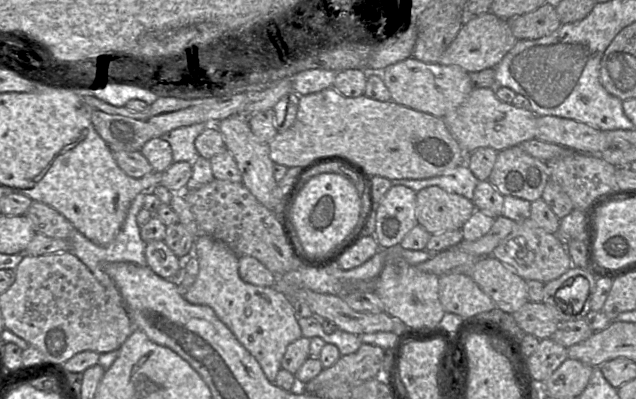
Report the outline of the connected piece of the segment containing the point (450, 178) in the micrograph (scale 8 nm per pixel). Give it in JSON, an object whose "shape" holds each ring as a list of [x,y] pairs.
{"shape":[[[463,163],[452,171],[440,176],[427,179],[395,179],[391,180],[391,182],[392,186],[406,186],[415,192],[419,192],[426,187],[439,186],[448,192],[456,193],[472,200],[479,180],[474,176],[466,163]]]}

